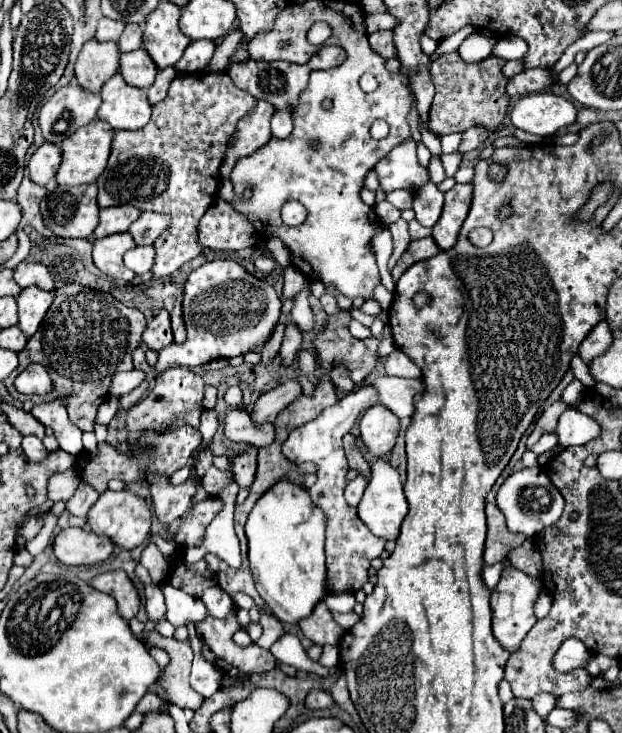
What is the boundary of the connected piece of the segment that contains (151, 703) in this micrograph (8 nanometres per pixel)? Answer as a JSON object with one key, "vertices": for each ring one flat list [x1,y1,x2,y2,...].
{"vertices":[[147,693,139,703,137,703,137,711,141,715,147,715,151,711,157,711,161,707,161,699,155,693]]}

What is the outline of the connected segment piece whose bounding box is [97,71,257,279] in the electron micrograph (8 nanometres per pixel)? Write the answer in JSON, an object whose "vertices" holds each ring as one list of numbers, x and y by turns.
{"vertices":[[179,73,167,97,153,105,151,121,139,131,117,131,113,137,111,157,107,169,99,175,99,207,111,205,133,205,139,211,157,211,173,217,173,225,155,241,155,263,151,267,153,279,163,279,183,267,187,261,203,253,203,245,195,239,195,231,199,219,207,213,207,207,215,203,215,195,219,191,219,167,223,165,223,155,231,143,231,135,235,133,237,121,255,105,255,97,237,89,231,77,221,73]]}

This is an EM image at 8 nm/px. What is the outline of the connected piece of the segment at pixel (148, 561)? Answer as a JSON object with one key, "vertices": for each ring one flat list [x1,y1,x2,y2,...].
{"vertices":[[149,543,141,555,141,565,149,571,155,583,163,583,167,577,167,563,155,543]]}

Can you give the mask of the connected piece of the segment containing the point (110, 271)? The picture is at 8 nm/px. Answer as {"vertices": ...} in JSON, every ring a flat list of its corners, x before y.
{"vertices":[[115,233,103,239,95,239,93,241,93,263,107,277,131,281,135,273,123,265,123,255,131,247,135,247,135,241,129,233]]}

